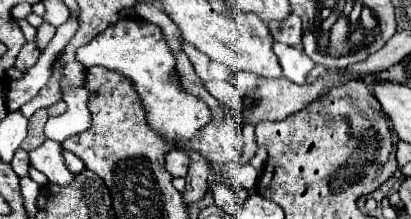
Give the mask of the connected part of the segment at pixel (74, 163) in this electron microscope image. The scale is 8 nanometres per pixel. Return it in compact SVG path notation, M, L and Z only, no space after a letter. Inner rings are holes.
M63 151L63 157L65 157L67 169L69 169L73 175L77 175L77 173L81 173L81 171L85 169L85 163L83 163L79 157L73 157L73 155L67 153L67 151Z

